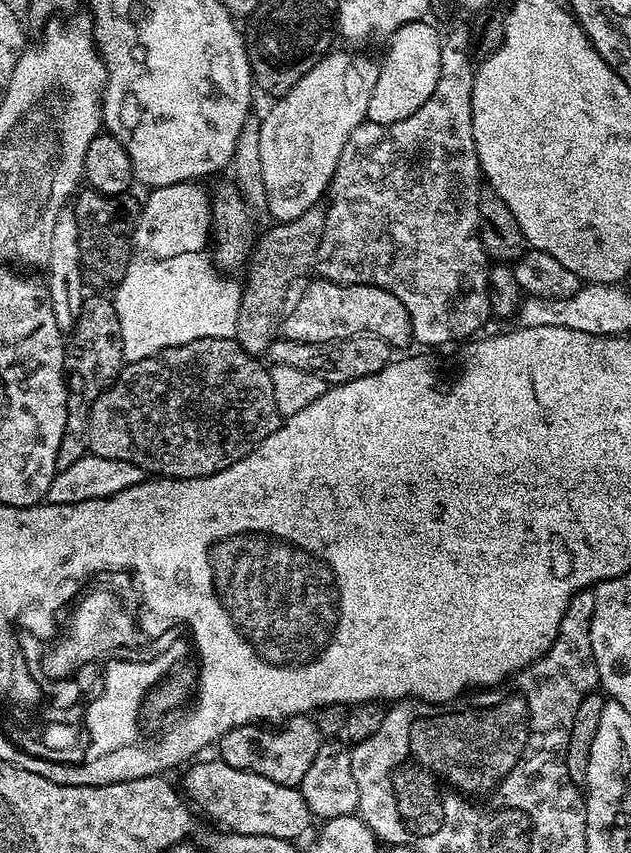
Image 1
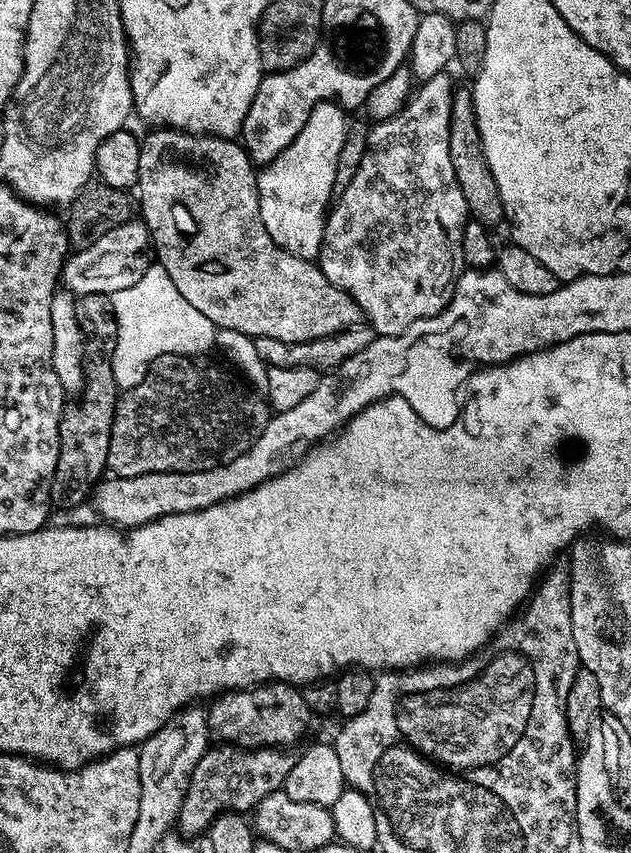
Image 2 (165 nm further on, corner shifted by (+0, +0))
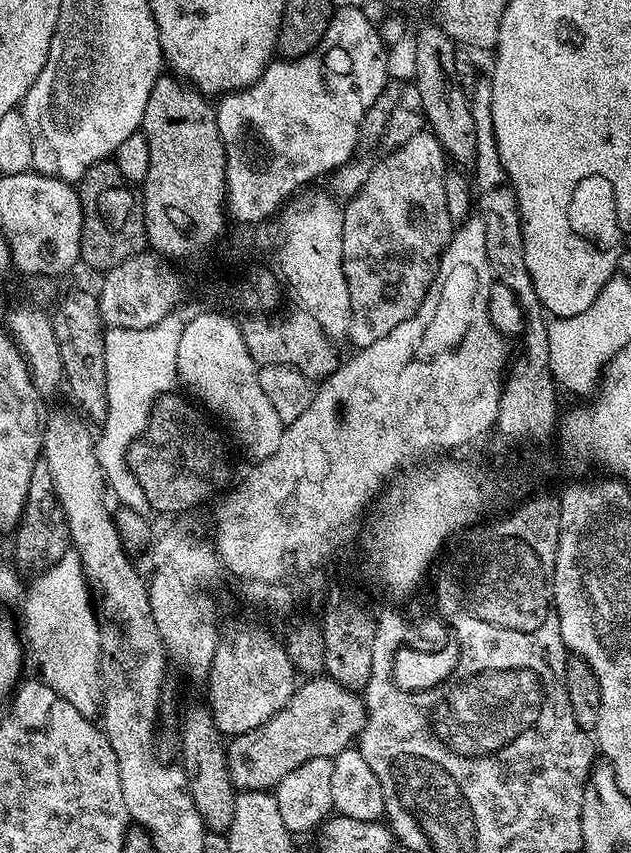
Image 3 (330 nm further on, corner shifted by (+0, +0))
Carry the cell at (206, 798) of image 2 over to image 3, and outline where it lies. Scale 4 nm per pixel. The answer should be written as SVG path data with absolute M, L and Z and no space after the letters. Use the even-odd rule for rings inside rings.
M326 674L305 679L290 702L286 702L270 722L262 722L262 726L227 741L232 784L246 792L275 789L282 778L286 778L290 770L298 770L302 762L310 762L310 758L332 760L342 750L353 747L367 717L368 707L361 693L351 692Z

